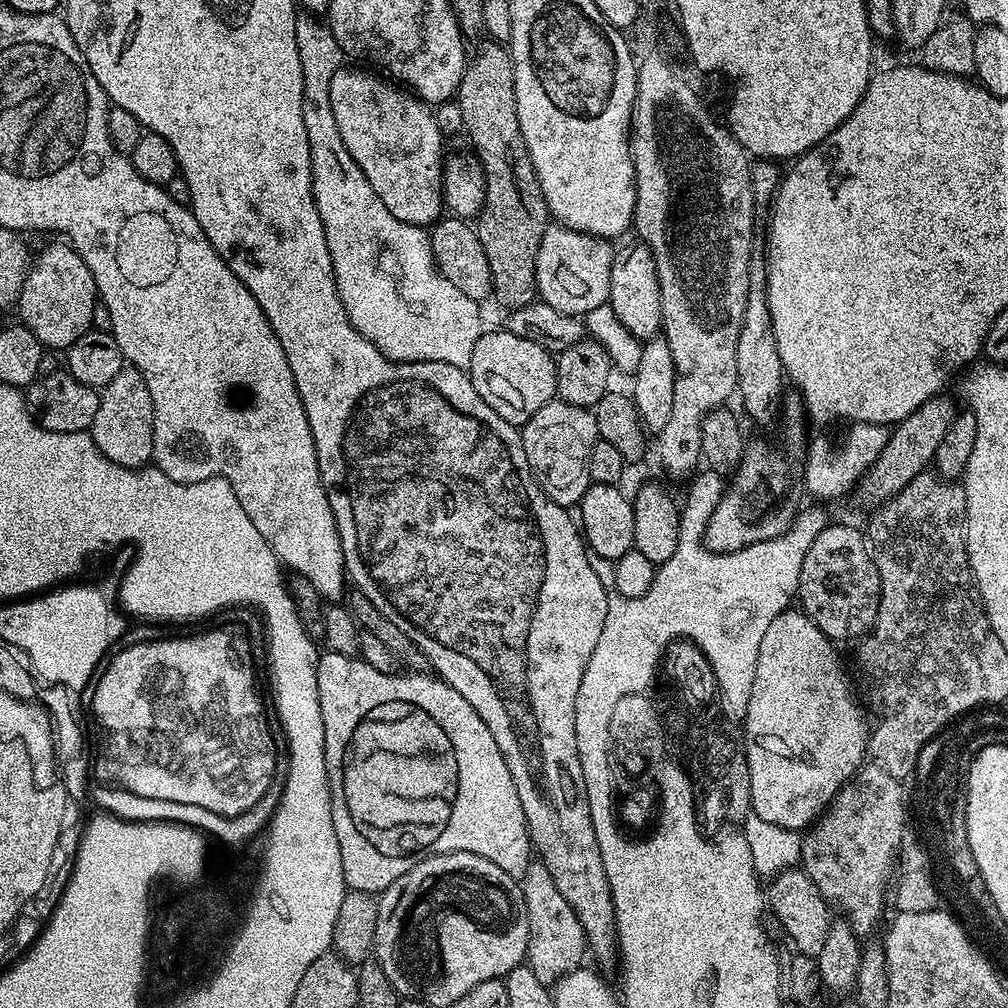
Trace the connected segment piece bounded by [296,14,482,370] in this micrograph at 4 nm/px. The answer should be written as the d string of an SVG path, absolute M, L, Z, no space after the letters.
M300 14L296 18L298 58L302 60L304 75L302 122L306 122L306 138L310 138L312 197L318 206L318 218L322 218L322 226L326 230L326 246L334 266L338 298L352 325L366 339L374 342L386 358L398 362L446 362L467 370L474 354L474 342L478 342L482 331L481 305L475 300L464 300L464 295L460 296L462 290L437 273L429 233L421 225L407 224L394 218L394 214L382 206L382 198L374 194L374 186L366 182L366 174L362 174L358 162L350 158L350 150L346 150L346 142L342 142L342 134L338 132L338 122L334 122L334 110L330 106L330 82L346 57L332 33L316 20L319 19L312 14Z

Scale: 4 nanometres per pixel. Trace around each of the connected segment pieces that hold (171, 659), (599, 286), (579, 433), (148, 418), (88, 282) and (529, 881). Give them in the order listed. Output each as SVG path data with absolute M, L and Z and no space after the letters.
M233 606L215 613L207 622L196 622L185 628L188 629L181 636L160 636L157 640L140 640L137 644L128 644L121 652L113 651L110 659L103 665L98 679L91 689L91 692L93 691L92 712L96 715L95 723L106 726L109 749L106 751L105 758L96 765L104 776L104 781L130 790L142 798L154 798L162 802L182 802L185 810L194 808L214 810L214 812L220 812L214 818L238 820L238 818L252 814L258 808L258 804L268 800L268 796L272 798L270 802L275 802L278 795L276 792L278 766L284 766L282 759L284 730L280 727L280 718L270 711L269 705L268 708L264 705L264 700L260 697L259 672L262 672L266 664L264 621L247 606Z
M549 223L542 234L542 246L538 246L534 274L536 275L536 295L543 303L554 306L554 310L562 310L562 314L570 314L577 318L587 317L594 306L608 303L610 294L610 270L616 257L613 245L599 236L591 236L585 232L575 232L564 224Z
M553 398L522 425L522 435L530 470L548 499L565 510L571 509L571 504L572 507L579 505L590 487L588 459L598 439L595 415L587 408Z
M126 366L114 374L114 378L100 392L98 414L90 429L92 441L110 462L118 462L123 468L142 468L152 459L152 435L154 434L154 410L150 402L150 390L146 390L146 378L137 368Z
M71 243L52 244L40 252L40 257L31 261L24 284L20 287L19 323L24 324L38 338L45 349L60 348L66 350L82 334L92 328L94 306L98 303L94 274L90 274L90 266L82 262L82 258Z
M533 862L530 865L528 873L522 877L522 887L528 915L526 967L534 970L543 984L552 986L585 963L586 941L582 922L578 922L578 914L570 910L570 902L562 898L550 870L546 870L543 862Z

